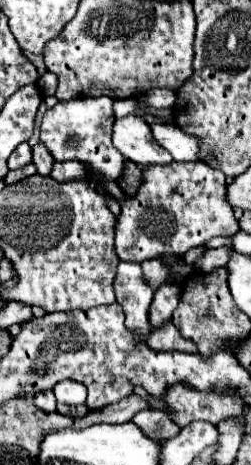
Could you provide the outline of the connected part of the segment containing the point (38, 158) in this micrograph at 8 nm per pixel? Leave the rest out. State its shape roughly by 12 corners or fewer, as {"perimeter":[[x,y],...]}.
{"perimeter":[[43,143],[33,147],[39,175],[49,175],[55,159]]}

